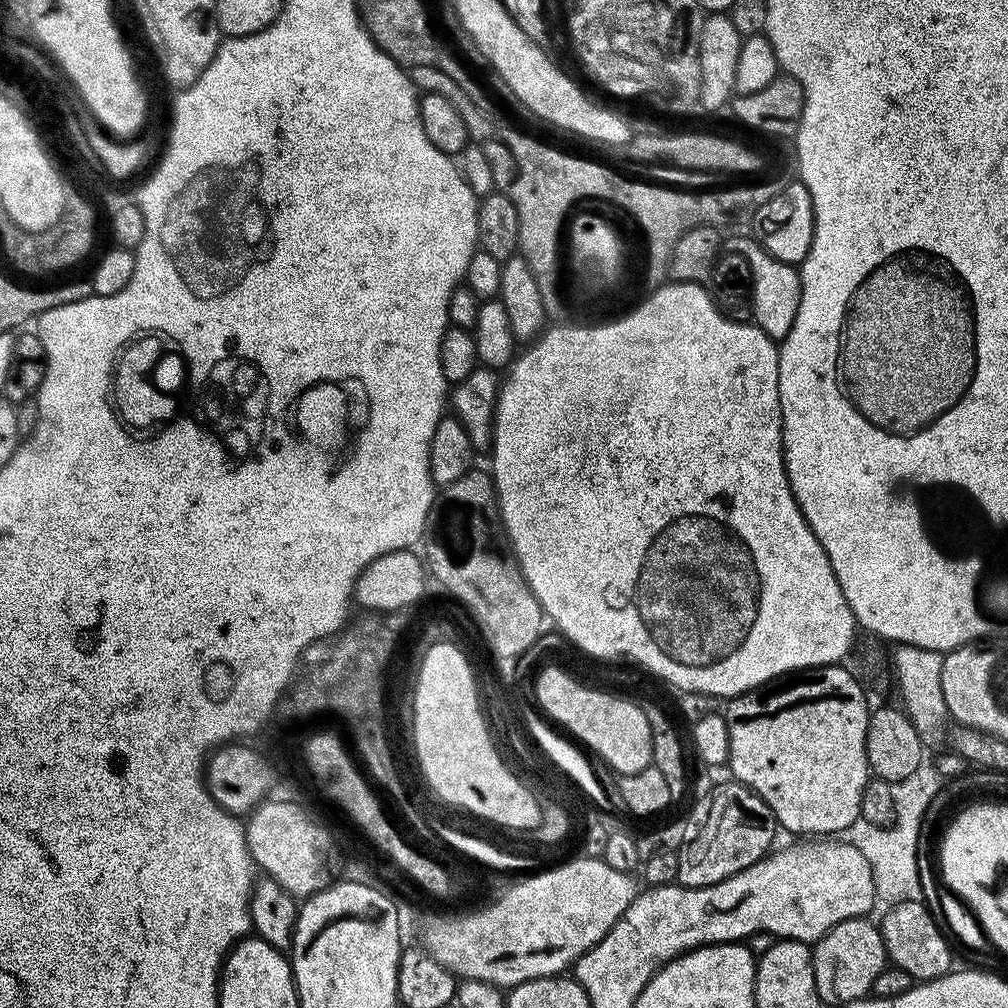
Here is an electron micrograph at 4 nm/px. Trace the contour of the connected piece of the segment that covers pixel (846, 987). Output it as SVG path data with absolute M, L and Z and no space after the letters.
M861 918L858 920L847 920L840 922L838 926L832 928L820 940L811 945L812 965L815 972L815 986L818 988L821 1003L844 1006L851 1004L855 1000L863 999L871 993L872 986L878 978L878 974L888 964L888 951L884 945L884 939L879 927L875 923L871 924L871 919Z

